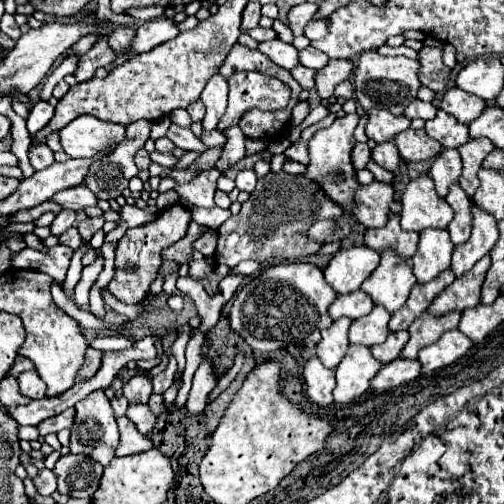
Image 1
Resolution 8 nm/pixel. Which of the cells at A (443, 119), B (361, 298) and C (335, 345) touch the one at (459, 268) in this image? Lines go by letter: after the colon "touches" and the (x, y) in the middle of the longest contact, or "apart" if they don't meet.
A: apart
B: apart
C: apart

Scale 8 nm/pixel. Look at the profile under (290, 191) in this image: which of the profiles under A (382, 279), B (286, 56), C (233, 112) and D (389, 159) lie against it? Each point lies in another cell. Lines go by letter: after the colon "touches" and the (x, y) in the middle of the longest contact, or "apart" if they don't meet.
A: apart
B: apart
C: apart
D: apart

